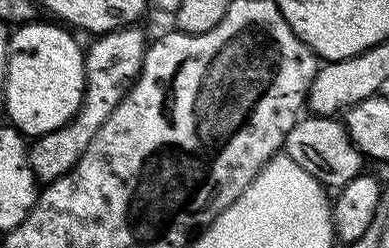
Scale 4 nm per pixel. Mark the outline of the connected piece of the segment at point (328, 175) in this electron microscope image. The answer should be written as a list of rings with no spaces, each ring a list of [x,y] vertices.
[[[304,116],[289,130],[283,146],[290,159],[300,164],[325,187],[332,190],[342,189],[358,174],[363,173],[365,157],[355,146],[345,125],[328,116]]]

